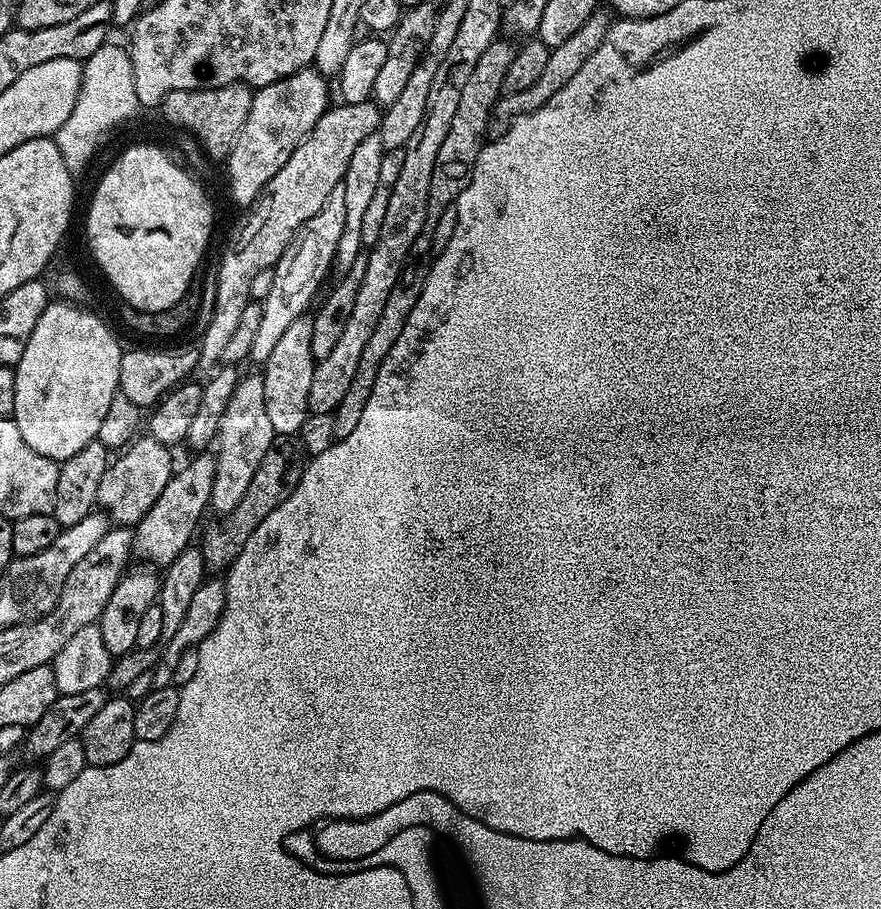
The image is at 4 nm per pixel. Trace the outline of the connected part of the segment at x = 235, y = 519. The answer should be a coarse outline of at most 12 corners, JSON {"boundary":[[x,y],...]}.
{"boundary":[[288,442],[266,450],[242,502],[205,527],[204,563],[227,569],[298,486]]}

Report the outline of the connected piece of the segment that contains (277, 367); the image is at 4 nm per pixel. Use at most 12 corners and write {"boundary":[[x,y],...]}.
{"boundary":[[294,320],[263,363],[266,414],[297,435],[309,416],[313,322]]}

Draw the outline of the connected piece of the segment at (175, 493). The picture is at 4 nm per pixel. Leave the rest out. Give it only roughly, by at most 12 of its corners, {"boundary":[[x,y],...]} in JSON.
{"boundary":[[216,458],[177,467],[135,525],[134,548],[166,566],[209,511]]}

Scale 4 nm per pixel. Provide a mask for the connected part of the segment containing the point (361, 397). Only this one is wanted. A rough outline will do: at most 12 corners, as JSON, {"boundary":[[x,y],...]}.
{"boundary":[[427,263],[405,267],[378,326],[358,358],[354,382],[334,415],[350,434],[374,390],[390,346],[428,277]]}

